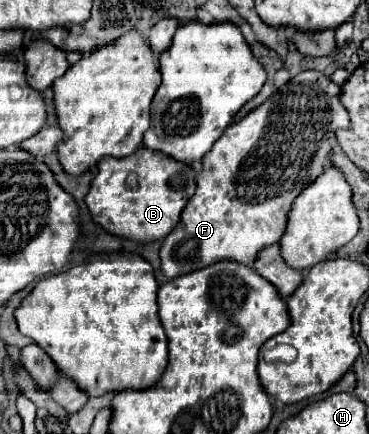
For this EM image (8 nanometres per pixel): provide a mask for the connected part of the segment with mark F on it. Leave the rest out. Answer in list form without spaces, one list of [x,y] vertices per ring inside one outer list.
[[[303,71],[271,95],[261,107],[239,123],[229,125],[221,139],[203,155],[203,171],[197,177],[197,191],[183,209],[181,223],[161,243],[161,273],[169,279],[193,273],[219,261],[253,265],[259,251],[281,239],[287,227],[287,213],[295,197],[311,185],[329,165],[331,143],[337,129],[349,127],[349,115],[339,101],[341,87],[319,71]]]

